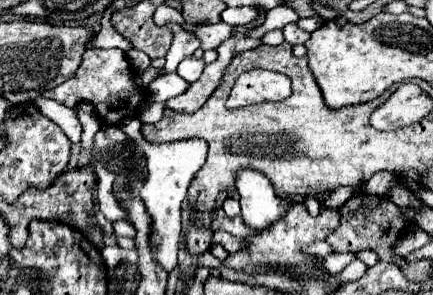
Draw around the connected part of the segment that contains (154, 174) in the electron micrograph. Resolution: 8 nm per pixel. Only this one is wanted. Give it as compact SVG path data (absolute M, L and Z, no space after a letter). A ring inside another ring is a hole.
M136 117L122 121L120 129L130 139L136 139L140 143L140 147L144 147L144 155L146 155L146 163L148 163L148 167L146 167L148 175L146 175L142 187L138 189L138 195L142 197L142 201L146 205L146 213L152 219L152 225L150 225L152 257L156 259L156 263L160 263L162 269L166 269L170 273L178 263L180 231L182 231L182 225L180 225L182 201L186 199L186 189L188 189L188 183L192 181L192 175L202 167L202 163L206 159L208 145L204 145L202 139L182 139L182 141L160 143L160 145L144 143L144 139L140 139L140 121Z

